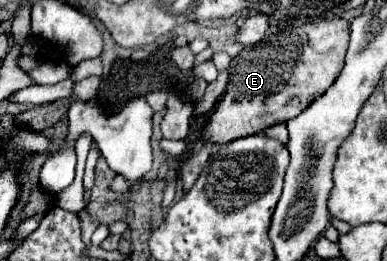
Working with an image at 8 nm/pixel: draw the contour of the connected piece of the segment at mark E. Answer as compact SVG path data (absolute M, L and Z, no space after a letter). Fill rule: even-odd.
M332 16L302 26L286 26L268 34L260 44L246 46L228 68L230 82L204 128L204 140L224 144L242 136L258 134L268 126L298 116L336 82L336 76L344 68L348 36L350 22Z

